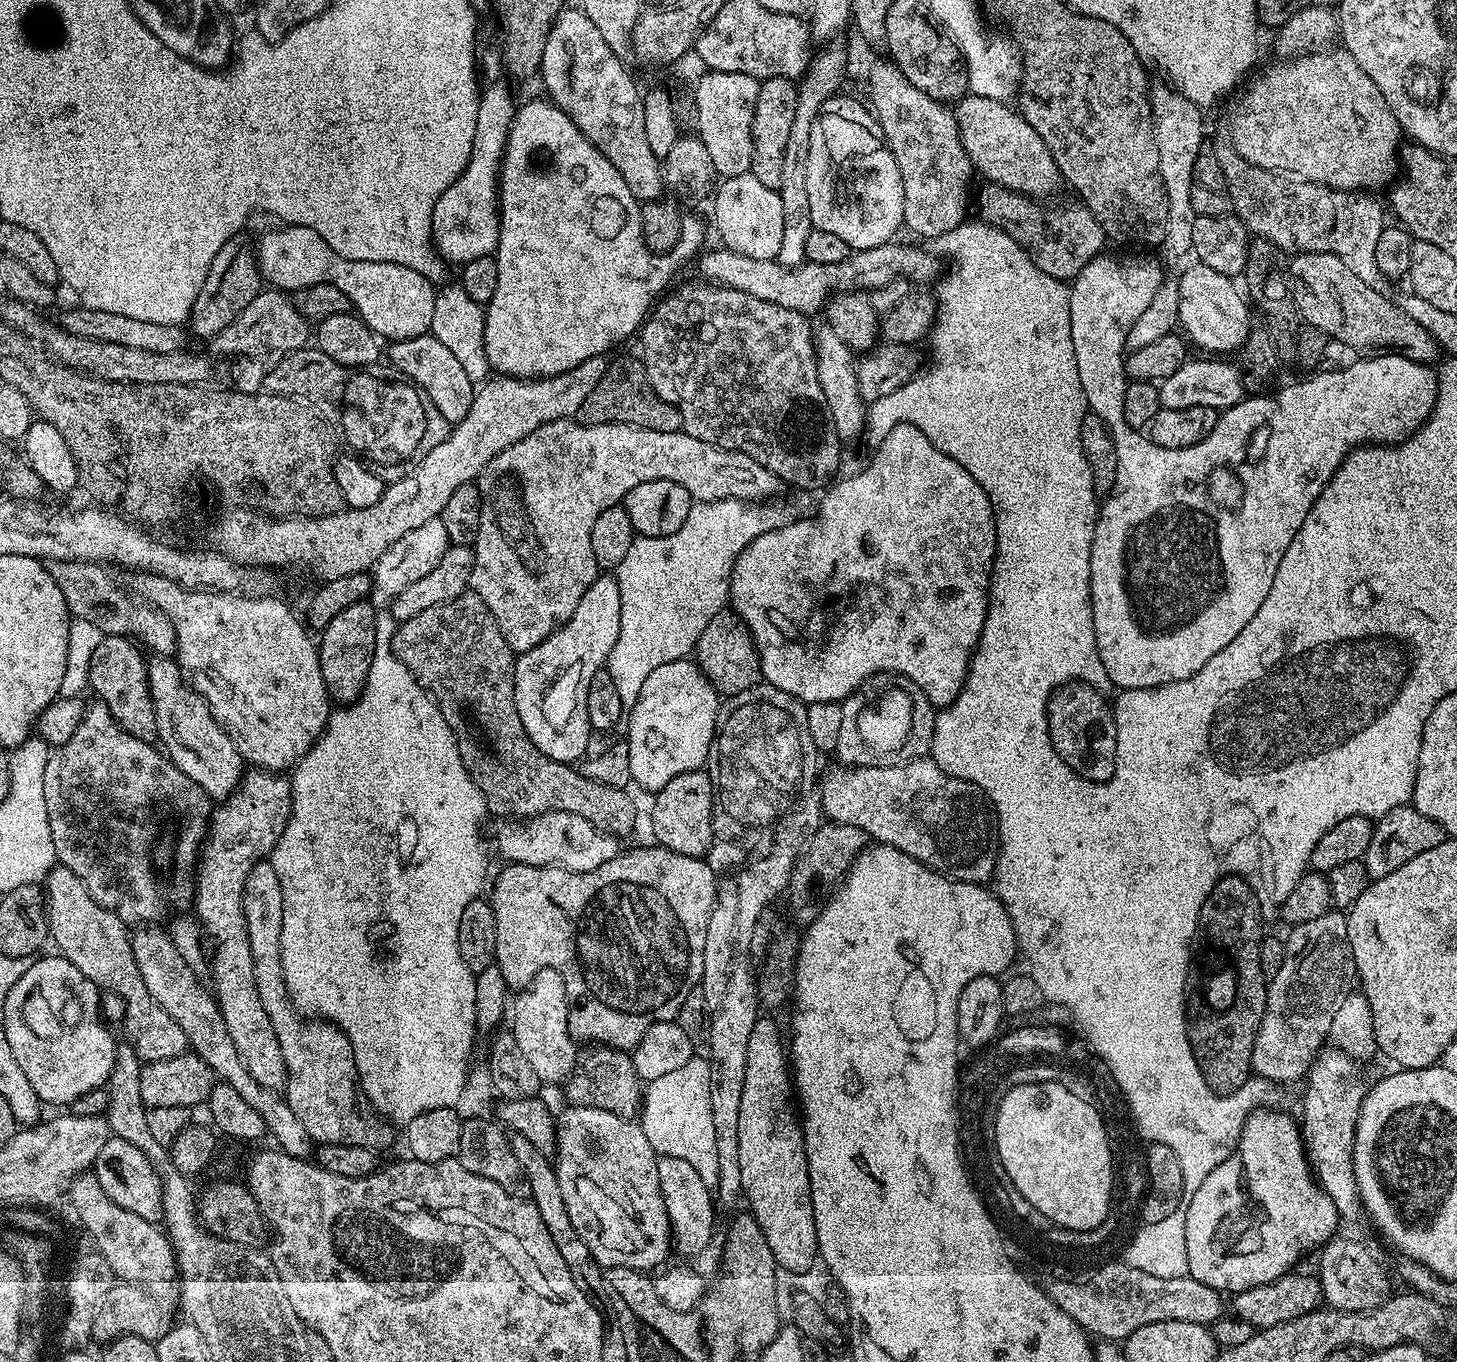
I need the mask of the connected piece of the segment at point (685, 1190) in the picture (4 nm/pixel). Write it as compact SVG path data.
M660 1156L656 1165L658 1182L672 1223L675 1251L680 1251L684 1256L696 1256L712 1240L712 1227L716 1224L717 1208L713 1189L706 1182L702 1182L702 1174L698 1174L698 1170L694 1170L694 1166L686 1162L686 1158Z

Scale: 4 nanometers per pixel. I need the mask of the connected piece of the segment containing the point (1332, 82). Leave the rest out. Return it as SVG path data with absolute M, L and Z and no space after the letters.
M1336 46L1331 50L1309 52L1303 56L1289 59L1287 62L1280 62L1277 68L1266 69L1245 90L1244 97L1233 106L1232 117L1228 120L1228 128L1232 131L1230 142L1236 147L1238 154L1242 158L1246 158L1246 162L1256 164L1258 167L1264 168L1267 172L1287 174L1292 178L1309 180L1311 184L1324 184L1328 188L1341 188L1343 192L1376 190L1372 188L1384 187L1384 189L1387 189L1398 176L1398 153L1402 147L1402 139L1400 140L1402 129L1400 123L1394 118L1390 106L1386 106L1386 98L1382 98L1378 86L1374 86L1374 82L1370 82L1370 74L1366 74L1366 70L1362 70L1362 66L1358 66L1358 62L1354 62L1354 58L1343 46Z

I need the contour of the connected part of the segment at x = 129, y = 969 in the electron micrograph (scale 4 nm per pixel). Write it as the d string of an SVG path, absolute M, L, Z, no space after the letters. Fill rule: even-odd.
M52 884L52 891L46 894L46 907L48 909L48 931L51 939L56 940L59 955L65 956L86 978L95 982L96 987L116 993L125 1002L125 1014L122 1027L128 1031L127 1043L137 1052L137 1057L142 1062L154 1060L169 1060L175 1056L185 1055L189 1051L186 1034L182 1034L182 1026L170 1018L170 1014L162 1011L146 990L146 982L142 982L142 974L136 965L136 959L132 953L132 938L129 929L120 917L115 916L110 910L97 908L92 902L92 895L85 884Z

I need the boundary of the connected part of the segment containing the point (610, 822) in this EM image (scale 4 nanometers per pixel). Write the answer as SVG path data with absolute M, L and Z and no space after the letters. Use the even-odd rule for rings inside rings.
M470 590L463 592L450 602L430 606L430 610L414 614L414 618L399 621L395 627L396 633L393 631L390 636L392 655L404 663L418 686L422 686L438 706L442 718L446 718L456 739L458 754L462 754L462 766L466 766L470 778L478 790L482 790L484 803L491 815L493 812L500 816L496 818L515 818L523 822L547 812L569 812L578 814L578 818L586 818L586 822L598 830L617 838L624 838L635 826L636 804L627 796L629 793L625 789L594 782L594 778L581 774L579 767L563 764L542 754L542 750L530 742L530 734L526 734L514 702L516 662L513 650L506 638L502 638L502 630L498 630L494 614L486 610L486 602L482 602L478 594Z

